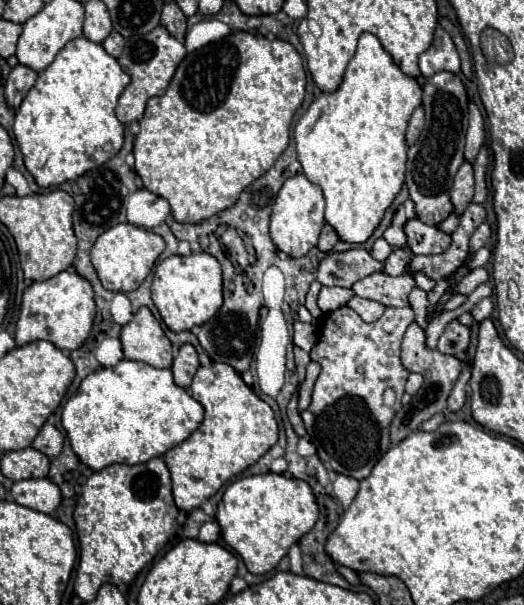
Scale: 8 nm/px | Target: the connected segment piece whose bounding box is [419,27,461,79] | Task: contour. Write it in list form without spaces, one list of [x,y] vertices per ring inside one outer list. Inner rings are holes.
[[[443,27],[435,29],[435,37],[433,37],[431,47],[419,55],[419,69],[425,79],[433,77],[437,71],[459,73],[461,65],[459,65],[457,49],[455,49],[449,33]]]

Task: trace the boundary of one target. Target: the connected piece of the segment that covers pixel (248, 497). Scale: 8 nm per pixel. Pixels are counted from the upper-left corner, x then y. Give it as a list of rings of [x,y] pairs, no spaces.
[[[277,473],[233,481],[225,489],[215,513],[225,543],[243,557],[247,569],[255,575],[269,573],[287,555],[289,547],[315,525],[317,517],[319,509],[309,483]]]

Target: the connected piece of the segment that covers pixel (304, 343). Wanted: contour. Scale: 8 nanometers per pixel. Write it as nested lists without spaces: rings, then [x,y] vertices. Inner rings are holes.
[[[293,323],[293,343],[303,351],[311,351],[317,343],[317,327],[313,323]]]

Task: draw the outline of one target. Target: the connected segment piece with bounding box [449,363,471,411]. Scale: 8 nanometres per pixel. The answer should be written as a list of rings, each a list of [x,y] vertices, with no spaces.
[[[467,363],[465,365],[463,371],[453,386],[453,391],[451,391],[451,395],[449,395],[449,409],[451,411],[459,411],[461,407],[463,407],[463,403],[466,401],[466,386],[471,377],[471,365]]]

